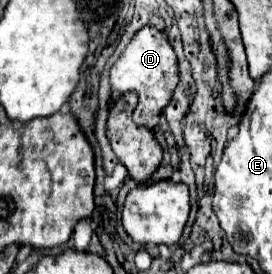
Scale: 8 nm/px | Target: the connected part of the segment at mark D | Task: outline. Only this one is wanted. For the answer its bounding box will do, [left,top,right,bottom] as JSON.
[110,26,178,126]

